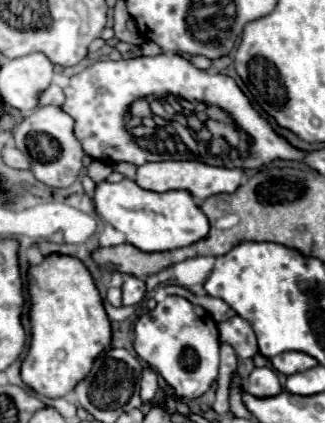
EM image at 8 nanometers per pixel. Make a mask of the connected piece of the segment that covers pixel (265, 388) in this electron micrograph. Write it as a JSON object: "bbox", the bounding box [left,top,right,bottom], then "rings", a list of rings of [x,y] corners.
{"bbox":[245,367,283,399],"rings":[[[255,367],[253,373],[249,375],[247,383],[245,383],[245,389],[259,397],[259,399],[267,399],[267,397],[275,397],[283,391],[279,379],[277,379],[277,373],[269,367]]]}

